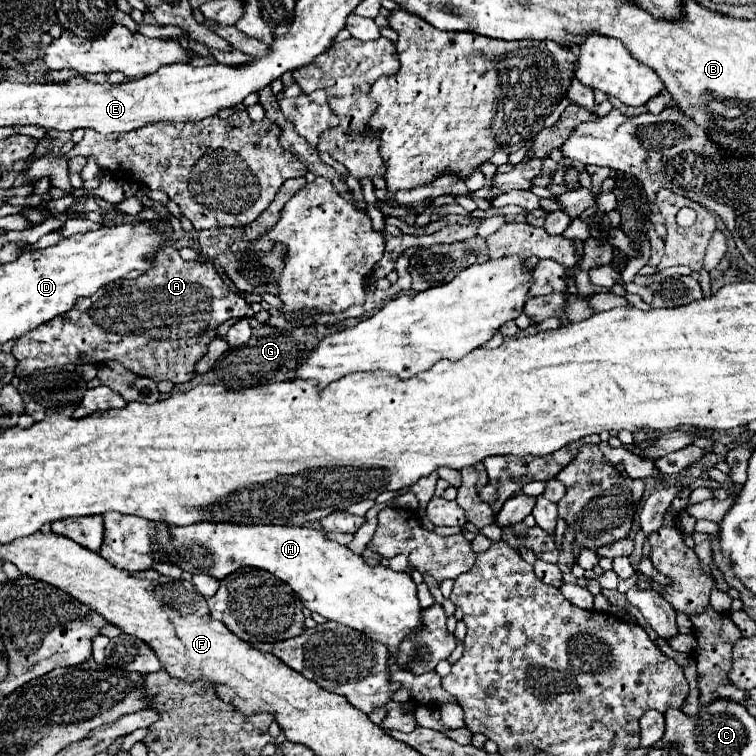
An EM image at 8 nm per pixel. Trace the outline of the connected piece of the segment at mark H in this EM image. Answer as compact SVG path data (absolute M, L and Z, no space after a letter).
M204 521L204 523L196 523L196 525L188 525L188 527L170 527L170 535L172 535L172 543L166 545L164 551L168 553L168 561L176 563L182 571L190 571L190 573L204 573L206 571L220 581L240 567L266 569L272 575L276 575L278 579L286 581L294 589L294 593L300 597L304 607L308 607L312 613L316 611L326 621L342 623L342 625L352 627L360 633L366 633L366 637L370 637L378 643L384 643L388 647L388 655L390 655L390 659L388 659L390 681L400 683L410 693L410 701L414 701L416 705L430 705L430 707L444 705L444 703L458 703L456 697L448 695L442 689L442 685L440 685L442 677L436 671L428 671L424 675L414 675L396 663L398 645L406 637L412 637L414 633L418 633L418 629L422 627L422 607L420 607L420 601L416 597L416 583L410 577L410 573L404 573L404 571L398 573L398 571L392 571L390 567L384 567L384 565L372 567L364 561L364 557L352 553L344 545L328 541L324 533L320 533L312 527L230 525L230 523Z

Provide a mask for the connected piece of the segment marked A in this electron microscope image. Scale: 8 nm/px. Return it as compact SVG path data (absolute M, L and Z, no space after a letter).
M168 245L158 253L158 261L154 261L154 269L148 269L140 277L128 281L116 281L114 285L106 285L106 289L100 289L90 297L90 313L88 309L70 309L66 317L54 317L50 325L42 325L42 329L34 329L34 333L26 333L26 337L20 337L14 347L12 355L22 365L22 373L30 373L30 365L38 363L36 367L64 367L68 363L82 365L82 363L98 363L116 359L122 361L122 365L138 375L150 377L154 381L168 379L172 383L186 383L194 377L194 363L206 353L208 343L216 337L218 325L232 317L246 317L248 315L248 303L234 293L222 277L216 273L212 263L200 263L200 261L184 261L178 251Z

